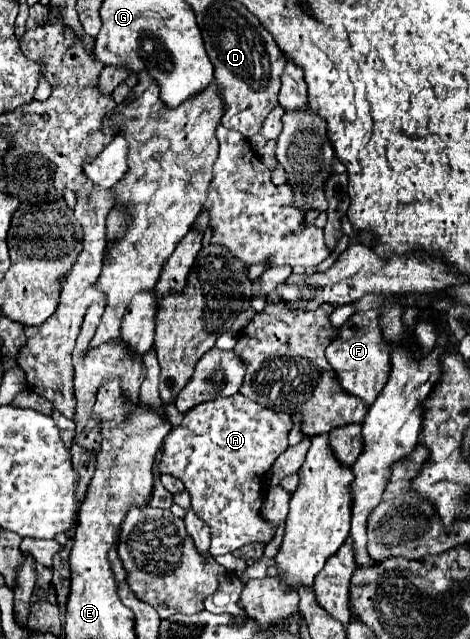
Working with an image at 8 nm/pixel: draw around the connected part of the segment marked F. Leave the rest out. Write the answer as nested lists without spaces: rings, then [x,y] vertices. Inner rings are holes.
[[[355,312],[337,332],[337,338],[327,346],[325,356],[333,370],[337,372],[337,380],[341,388],[353,396],[359,396],[365,406],[371,406],[379,392],[383,390],[389,372],[391,372],[391,344],[381,338],[379,312]]]

